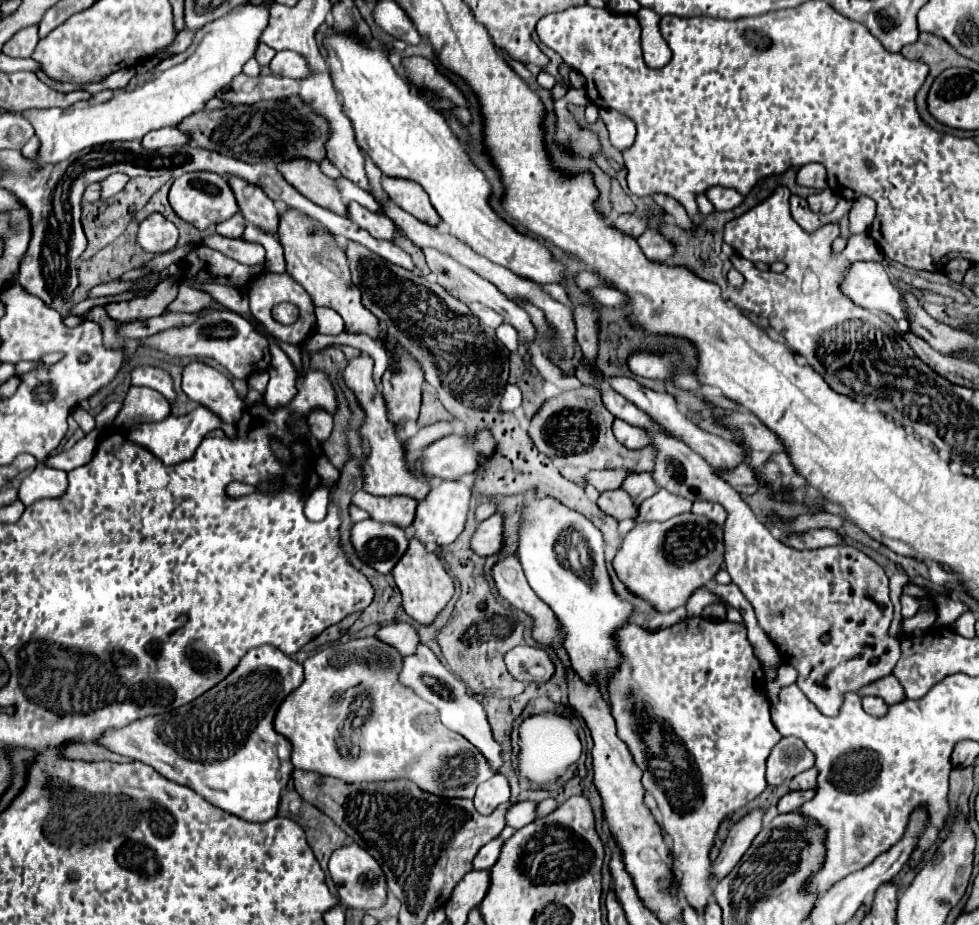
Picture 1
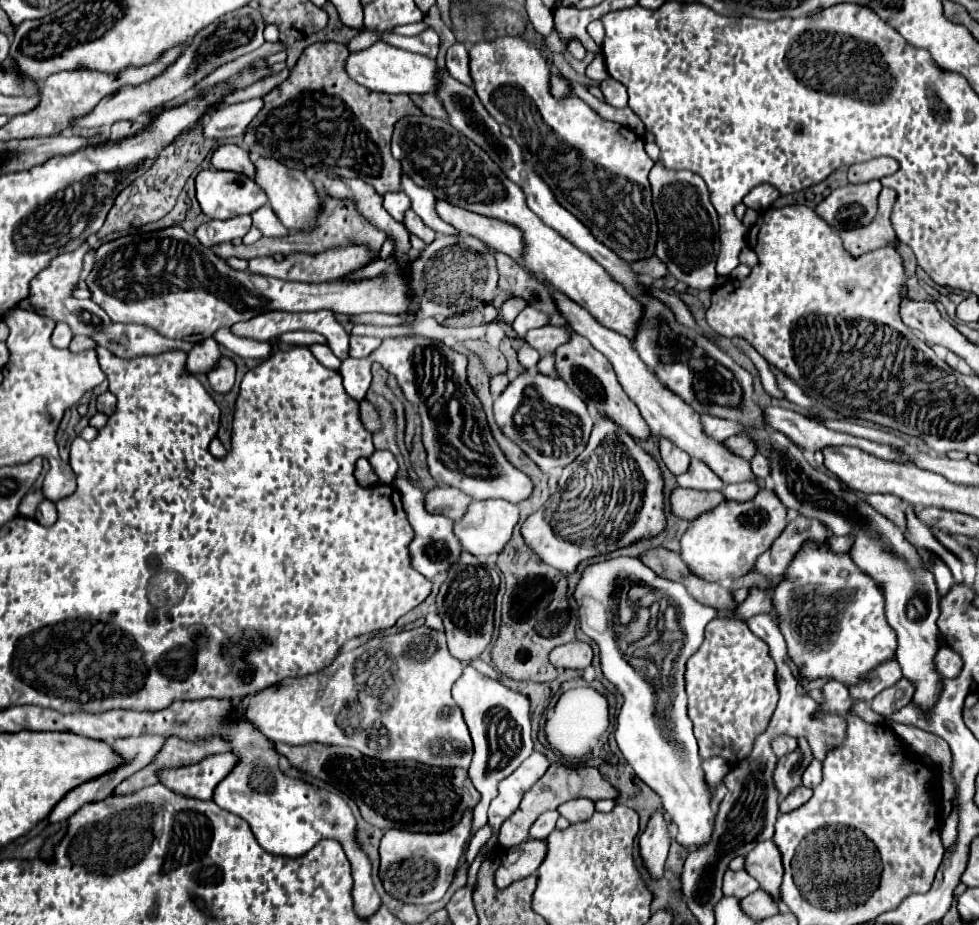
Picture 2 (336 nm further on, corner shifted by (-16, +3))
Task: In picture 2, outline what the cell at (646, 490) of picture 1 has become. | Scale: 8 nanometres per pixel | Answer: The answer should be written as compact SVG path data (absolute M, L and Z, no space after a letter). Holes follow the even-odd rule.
M660 439L660 453L662 453L662 461L674 475L680 475L688 469L690 463L688 453L684 453L678 445L670 443L668 439Z

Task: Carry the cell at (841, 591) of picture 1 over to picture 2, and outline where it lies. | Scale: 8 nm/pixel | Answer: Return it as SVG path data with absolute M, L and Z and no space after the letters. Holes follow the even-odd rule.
M828 537L828 543L836 553L844 553L852 547L852 537Z

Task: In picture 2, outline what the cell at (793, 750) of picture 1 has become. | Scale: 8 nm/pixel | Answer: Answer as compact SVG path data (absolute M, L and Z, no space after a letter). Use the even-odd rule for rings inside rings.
M774 737L774 739L772 739L772 749L774 749L774 753L776 753L778 757L794 751L796 747L798 747L796 737Z

